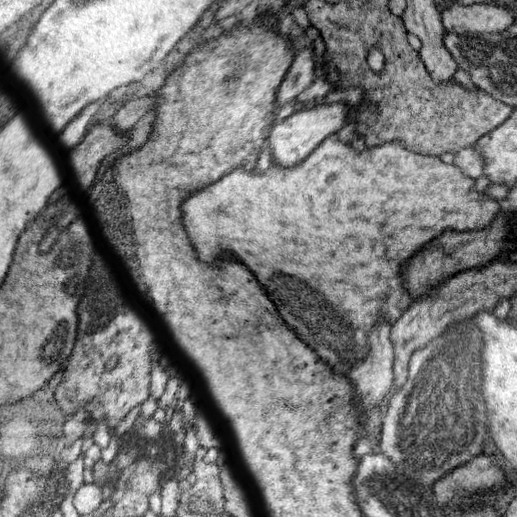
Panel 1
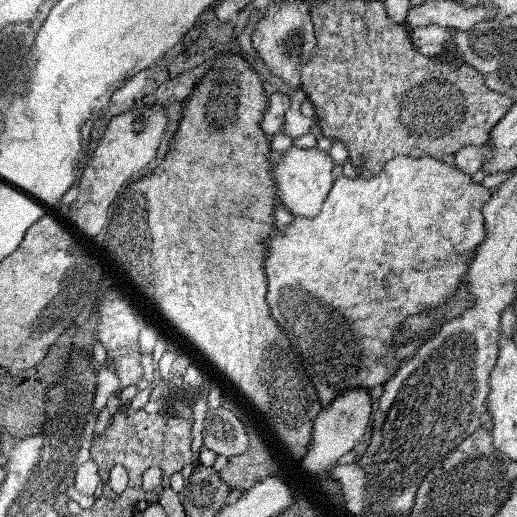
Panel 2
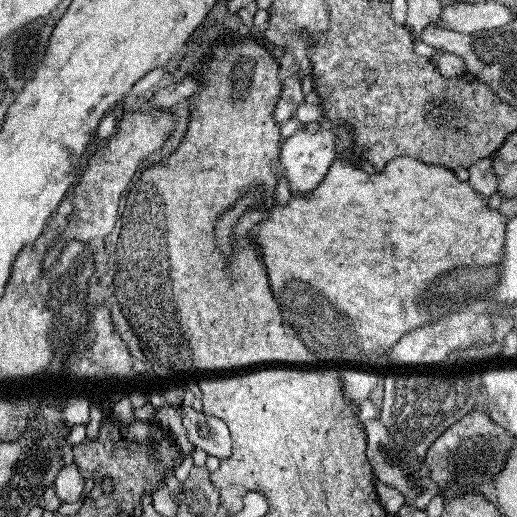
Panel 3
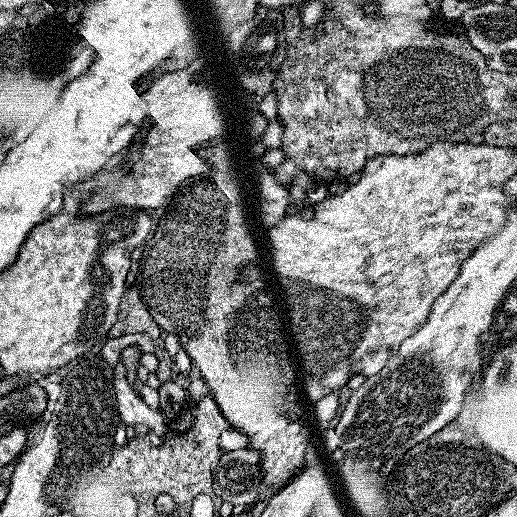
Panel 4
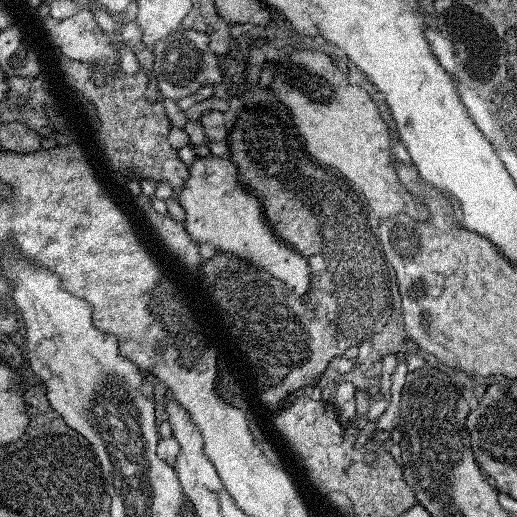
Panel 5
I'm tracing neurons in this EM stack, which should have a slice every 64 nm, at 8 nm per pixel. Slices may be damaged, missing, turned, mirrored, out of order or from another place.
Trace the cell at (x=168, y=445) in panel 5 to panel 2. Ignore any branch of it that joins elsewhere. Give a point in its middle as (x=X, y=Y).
(x=353, y=484)

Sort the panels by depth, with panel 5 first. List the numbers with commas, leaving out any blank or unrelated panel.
5, 4, 2, 3, 1

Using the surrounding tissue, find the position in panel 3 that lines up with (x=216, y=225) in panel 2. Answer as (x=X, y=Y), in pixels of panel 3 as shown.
(x=232, y=219)

